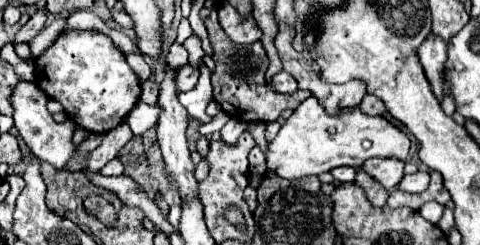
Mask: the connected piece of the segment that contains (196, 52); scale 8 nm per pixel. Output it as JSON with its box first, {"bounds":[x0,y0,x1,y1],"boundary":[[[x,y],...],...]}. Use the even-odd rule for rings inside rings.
{"bounds":[184,34,204,64],"boundary":[[[194,34],[190,36],[186,42],[184,42],[184,48],[188,50],[190,54],[190,64],[200,64],[200,58],[204,56],[204,50],[202,50],[202,42],[200,38]]]}

